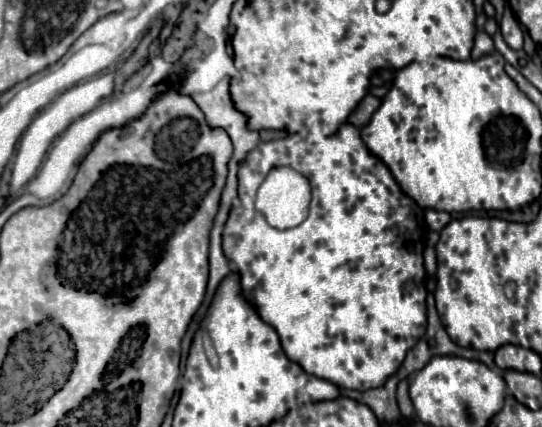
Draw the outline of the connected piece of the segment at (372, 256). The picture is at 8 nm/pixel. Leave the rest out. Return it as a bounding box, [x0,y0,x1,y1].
[222,123,428,391]

